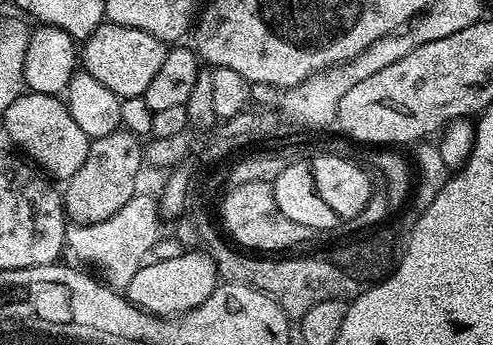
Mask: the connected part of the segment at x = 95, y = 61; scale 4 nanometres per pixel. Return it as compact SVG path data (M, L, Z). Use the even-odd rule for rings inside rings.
M105 21L93 34L83 39L82 66L90 76L94 76L94 80L98 80L98 84L110 88L112 94L123 100L144 95L158 68L162 68L162 60L166 60L168 52L169 47L159 38L150 36L150 32Z

